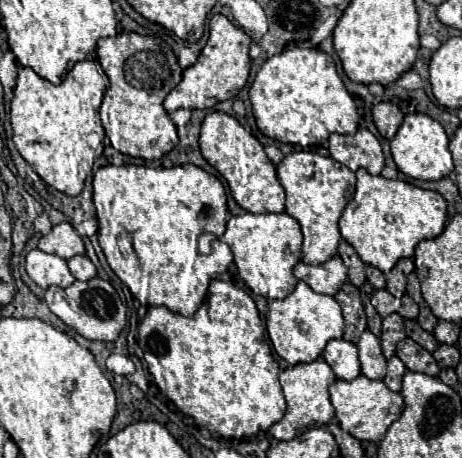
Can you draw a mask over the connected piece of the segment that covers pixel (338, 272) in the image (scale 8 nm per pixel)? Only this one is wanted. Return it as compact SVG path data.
M334 256L332 260L318 266L310 266L304 262L298 262L294 266L294 276L298 280L306 282L314 292L328 296L334 296L342 288L342 284L346 282L346 274L348 268L344 268L340 256Z

